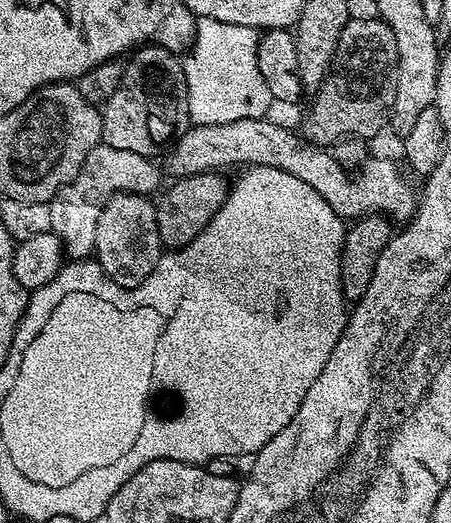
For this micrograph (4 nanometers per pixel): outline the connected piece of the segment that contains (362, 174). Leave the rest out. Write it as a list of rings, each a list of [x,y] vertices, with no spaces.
[[[238,117],[235,121],[219,125],[187,128],[165,154],[166,169],[171,173],[169,176],[177,179],[197,173],[226,171],[229,165],[276,167],[280,171],[288,171],[288,175],[296,175],[296,179],[304,179],[304,183],[319,193],[324,203],[328,203],[340,218],[357,219],[367,217],[369,213],[380,213],[388,215],[391,222],[405,223],[414,216],[420,197],[410,186],[409,179],[398,170],[396,162],[386,157],[371,156],[351,171],[334,158],[333,152],[311,145],[297,132],[294,134],[282,125],[266,120],[262,117]]]

